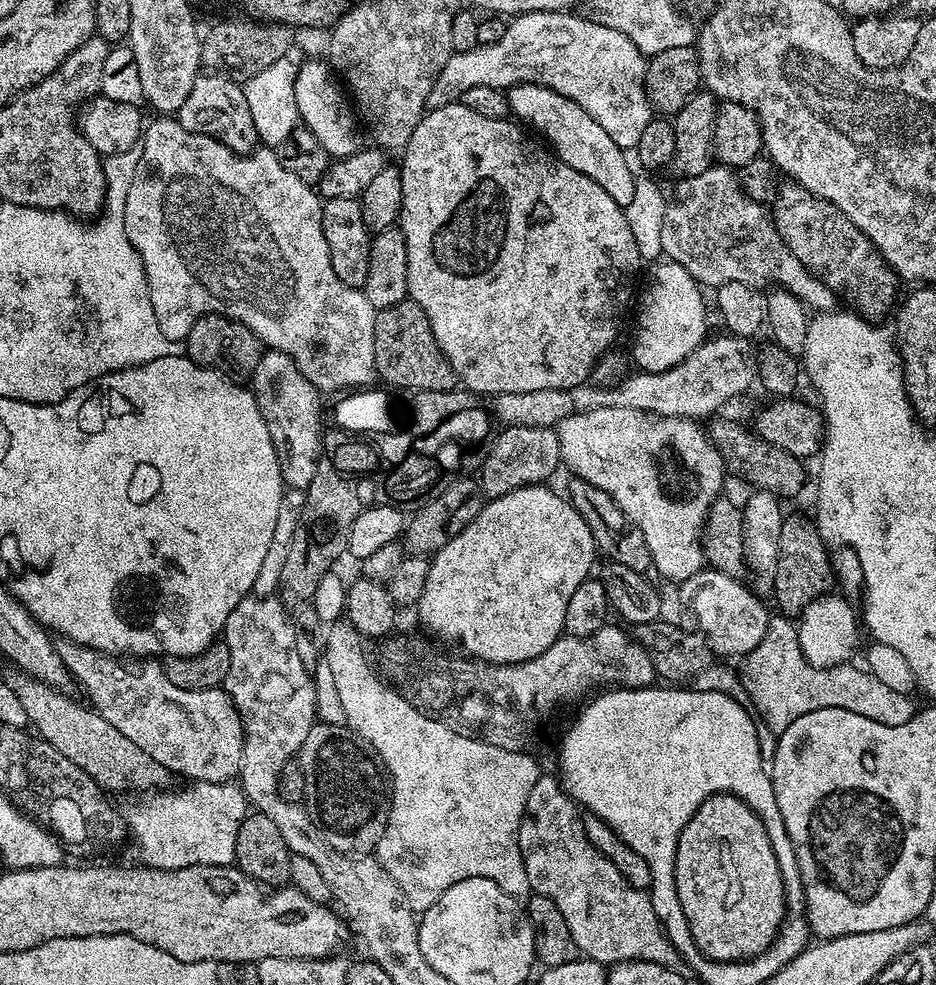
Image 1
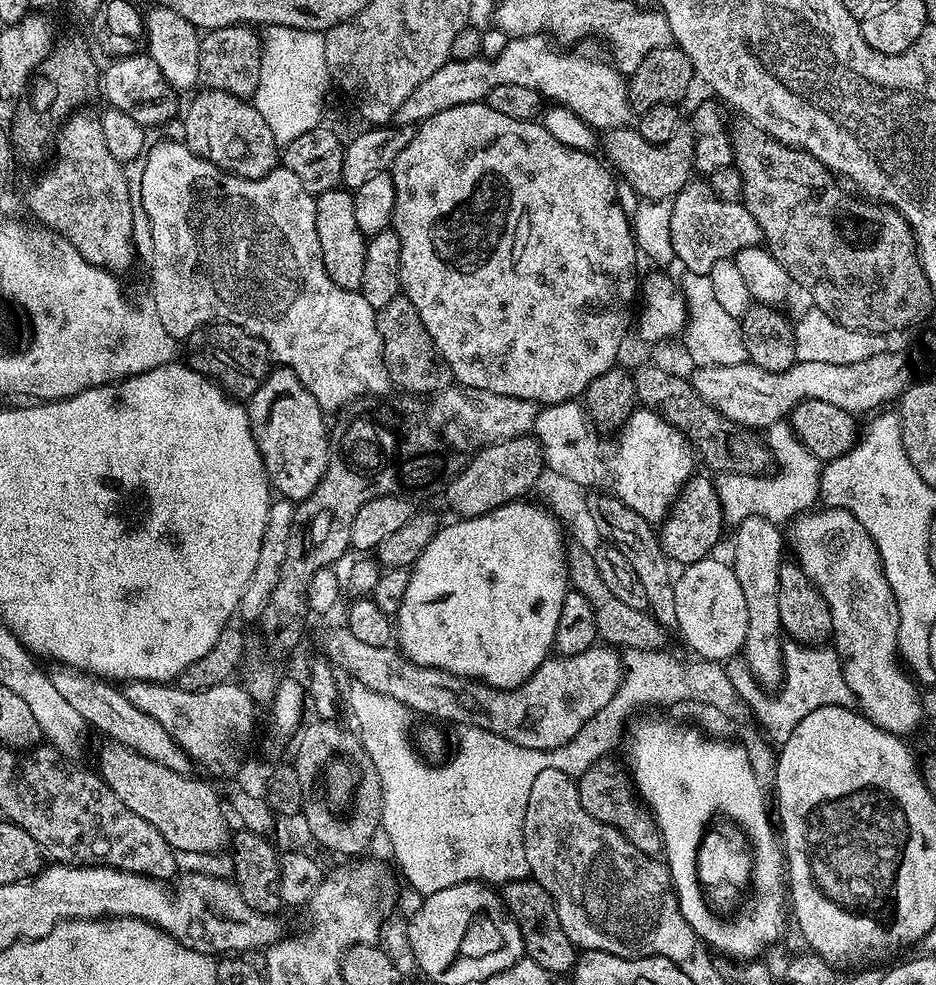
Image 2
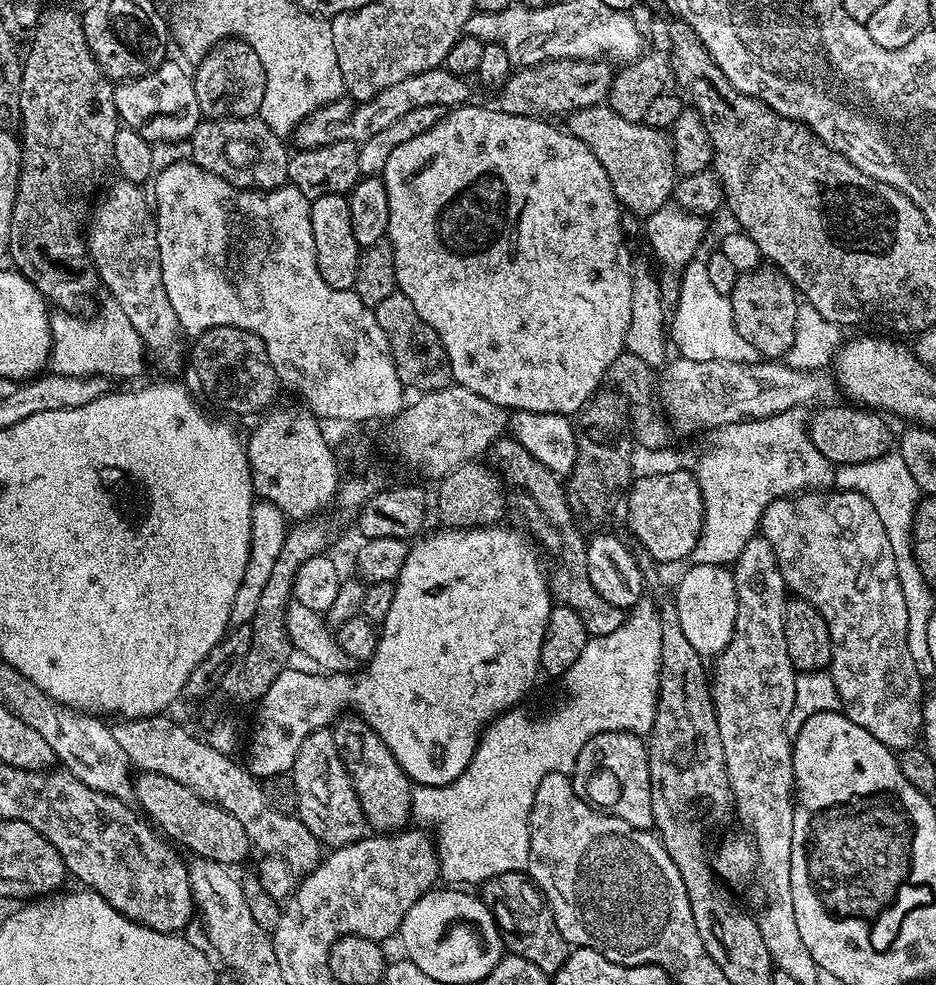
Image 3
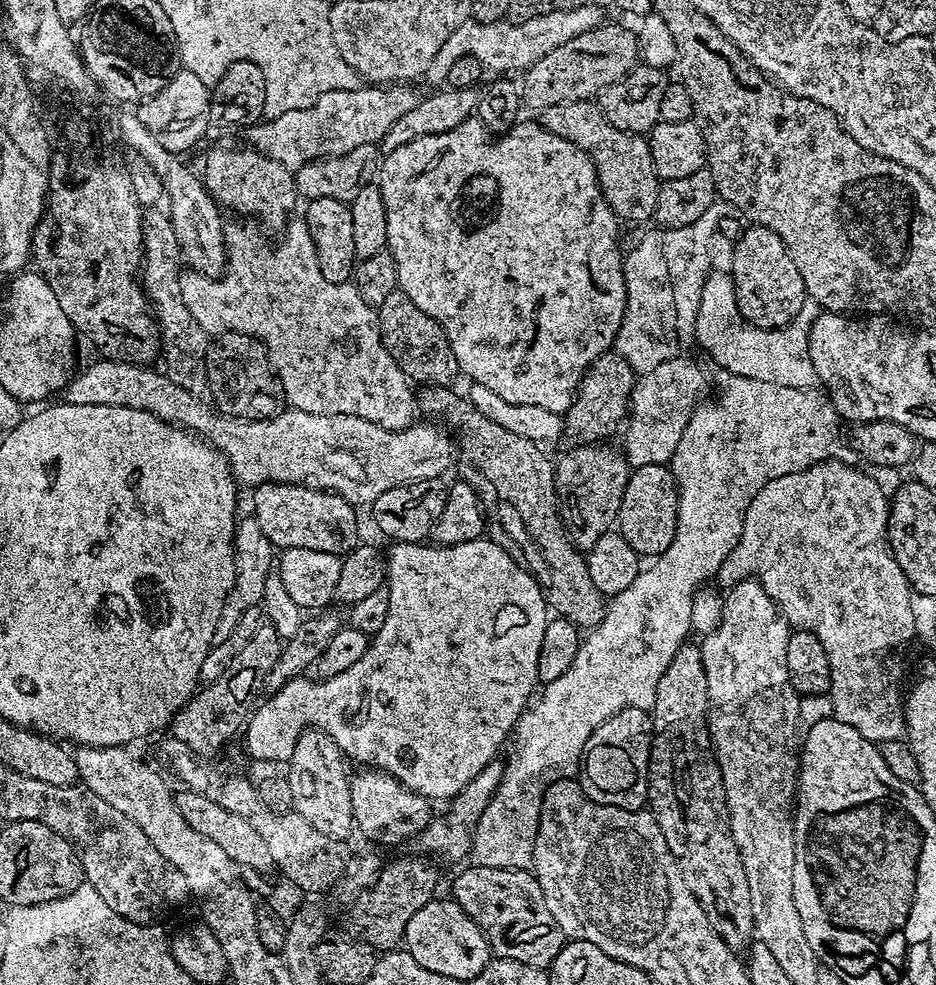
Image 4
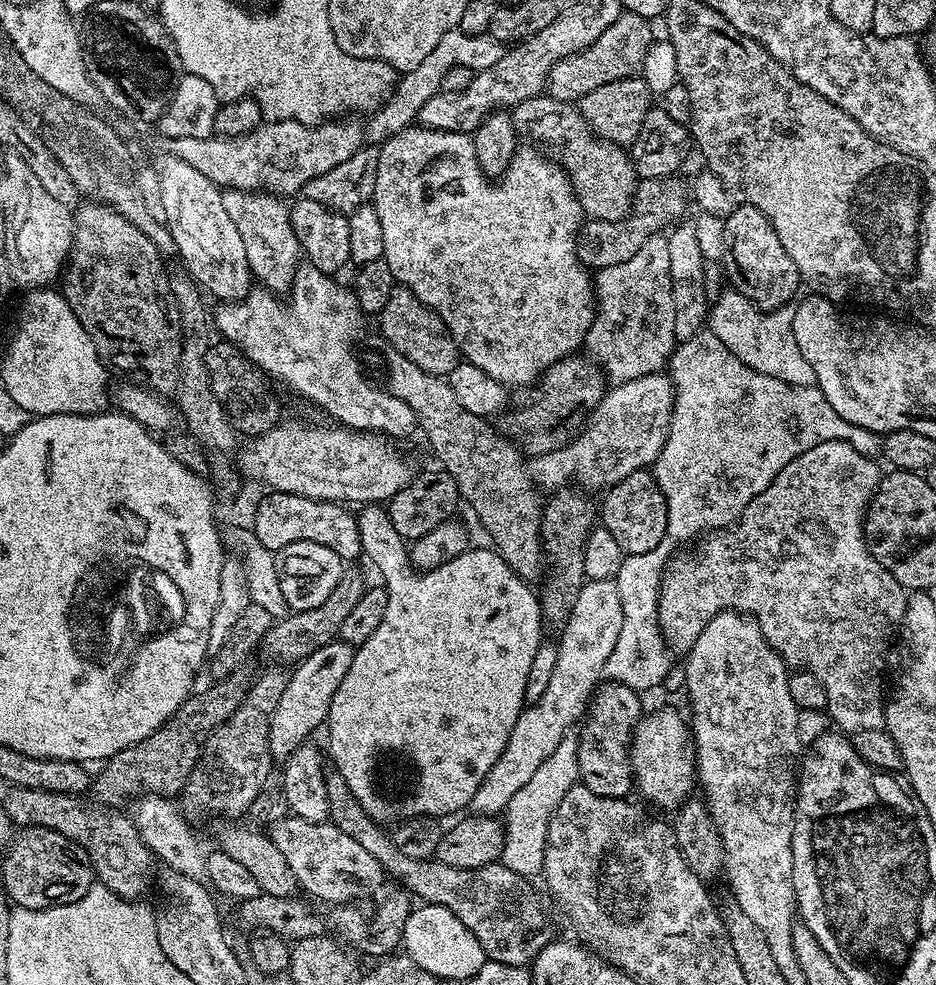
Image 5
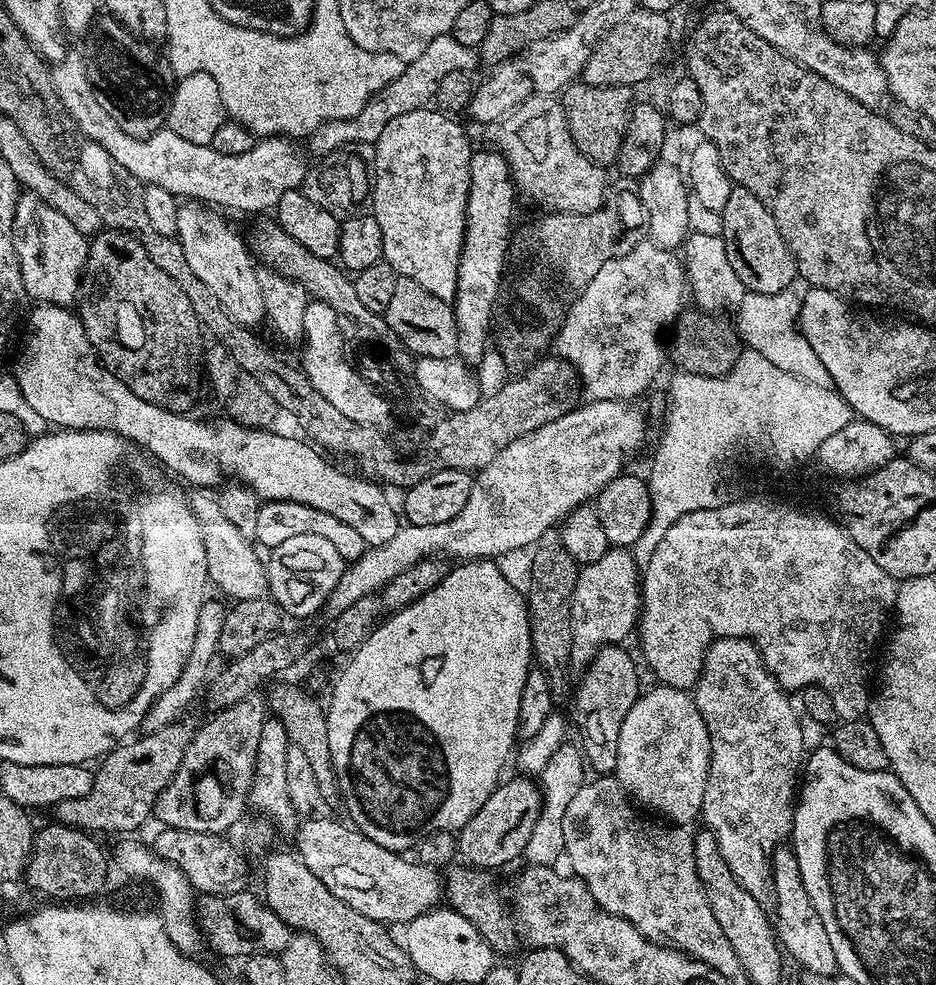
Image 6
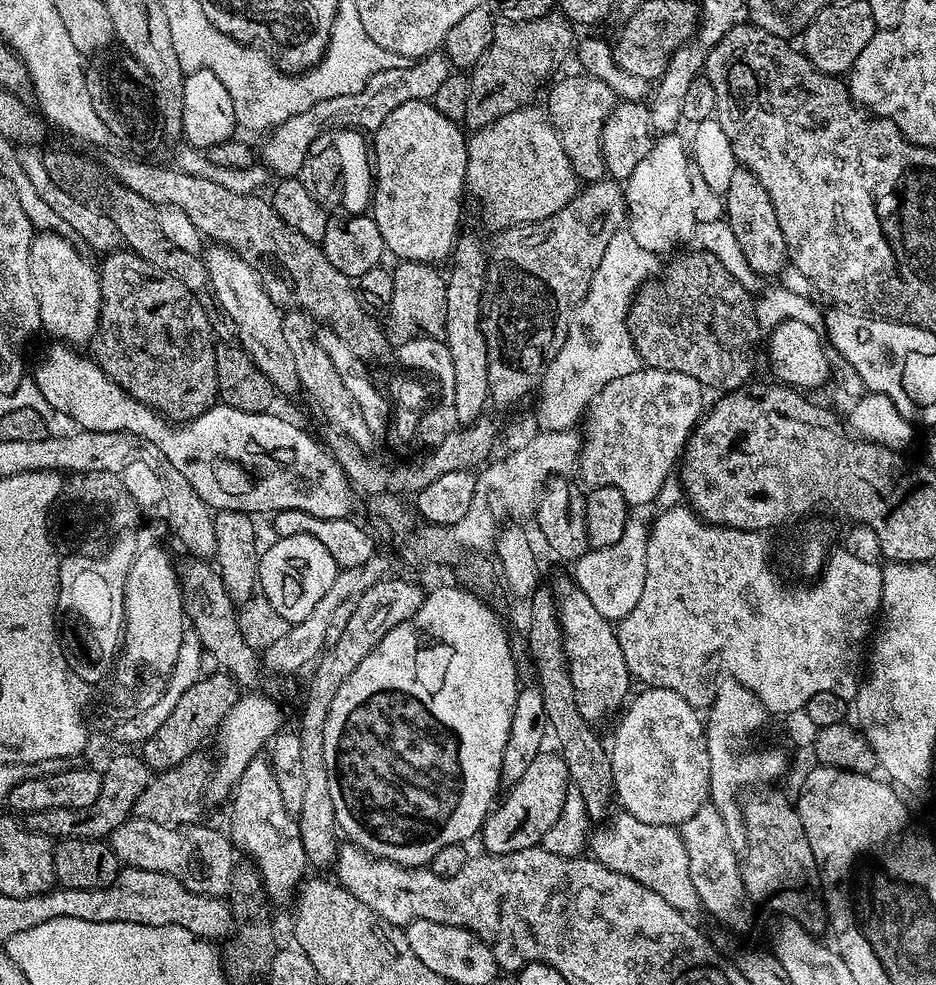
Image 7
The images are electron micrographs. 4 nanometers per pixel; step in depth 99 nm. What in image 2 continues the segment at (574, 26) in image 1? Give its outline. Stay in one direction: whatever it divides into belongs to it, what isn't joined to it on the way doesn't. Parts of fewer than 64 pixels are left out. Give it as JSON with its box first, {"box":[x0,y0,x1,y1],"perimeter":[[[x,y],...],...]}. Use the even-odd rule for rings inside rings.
{"box":[394,36,634,130],"perimeter":[[[518,36],[509,39],[506,50],[491,58],[474,60],[449,59],[402,106],[398,106],[394,120],[397,125],[419,126],[425,120],[442,114],[454,106],[483,101],[494,90],[494,86],[526,86],[539,92],[545,101],[561,105],[577,115],[582,122],[595,130],[623,128],[633,119],[634,113],[628,103],[628,82],[616,69],[615,63],[596,56],[587,56],[576,50],[561,50],[548,45],[549,37]],[[564,51],[564,52],[559,52]],[[608,63],[608,64],[607,64]]]}

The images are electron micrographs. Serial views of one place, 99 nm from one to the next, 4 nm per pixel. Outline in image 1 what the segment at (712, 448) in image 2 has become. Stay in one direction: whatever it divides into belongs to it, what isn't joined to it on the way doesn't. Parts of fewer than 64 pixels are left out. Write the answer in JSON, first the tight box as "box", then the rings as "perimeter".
{"box":[706,419,804,498],"perimeter":[[[713,419],[706,431],[720,457],[724,459],[725,469],[740,480],[753,484],[753,489],[773,492],[777,498],[796,496],[804,488],[804,468],[801,457],[790,454],[770,442],[766,442],[751,427],[743,428],[732,420]]]}

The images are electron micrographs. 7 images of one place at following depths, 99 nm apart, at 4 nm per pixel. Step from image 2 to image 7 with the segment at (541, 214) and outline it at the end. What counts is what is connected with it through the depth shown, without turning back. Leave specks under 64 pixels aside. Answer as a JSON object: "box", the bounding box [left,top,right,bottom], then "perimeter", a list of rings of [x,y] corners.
{"box":[370,100,468,262],"perimeter":[[[415,100],[398,106],[386,117],[386,122],[376,129],[376,154],[374,150],[374,187],[371,195],[370,215],[382,230],[385,249],[400,260],[423,262],[447,261],[458,239],[456,227],[460,224],[460,203],[466,200],[466,162],[468,142],[466,132],[457,121],[438,114],[433,104]]]}

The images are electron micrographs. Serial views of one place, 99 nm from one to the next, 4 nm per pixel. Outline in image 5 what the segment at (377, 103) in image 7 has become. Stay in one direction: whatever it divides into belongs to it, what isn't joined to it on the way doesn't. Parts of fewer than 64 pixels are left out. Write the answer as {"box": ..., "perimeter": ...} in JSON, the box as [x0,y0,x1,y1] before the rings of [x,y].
{"box":[366,27,505,146],"perimeter":[[[454,27],[446,34],[442,34],[442,42],[422,58],[422,66],[414,66],[412,72],[403,73],[397,79],[396,89],[392,95],[375,109],[366,120],[366,140],[369,145],[376,146],[385,140],[389,140],[394,134],[402,130],[413,127],[417,123],[416,115],[418,110],[428,99],[434,98],[442,86],[442,77],[448,71],[454,70],[454,66],[466,66],[473,74],[482,70],[490,70],[494,62],[498,62],[504,57],[505,45],[487,34],[475,36],[461,32],[459,27]]]}

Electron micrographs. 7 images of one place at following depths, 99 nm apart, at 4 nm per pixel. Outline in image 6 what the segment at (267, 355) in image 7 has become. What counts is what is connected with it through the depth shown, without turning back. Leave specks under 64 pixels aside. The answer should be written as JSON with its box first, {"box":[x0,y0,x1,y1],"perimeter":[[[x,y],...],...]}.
{"box":[175,202,266,330],"perimeter":[[[203,202],[181,203],[175,239],[182,246],[182,254],[186,254],[186,262],[190,262],[194,274],[198,274],[198,282],[206,282],[214,298],[222,302],[222,310],[230,314],[234,323],[245,330],[252,330],[256,328],[255,324],[263,325],[266,320],[262,289],[258,287],[257,265],[246,240],[218,215]]]}

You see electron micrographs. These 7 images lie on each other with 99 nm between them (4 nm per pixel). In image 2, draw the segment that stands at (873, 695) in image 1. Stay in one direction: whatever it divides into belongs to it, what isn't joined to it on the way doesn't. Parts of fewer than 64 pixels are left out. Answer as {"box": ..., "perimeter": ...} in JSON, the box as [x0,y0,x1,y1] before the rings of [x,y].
{"box":[724,642,854,746],"perimeter":[[[788,642],[784,645],[784,679],[775,689],[776,696],[765,690],[756,676],[748,669],[748,663],[743,658],[733,658],[724,664],[726,678],[738,690],[740,699],[748,705],[751,715],[760,722],[767,739],[773,745],[779,746],[790,738],[794,726],[806,718],[806,714],[818,710],[822,706],[842,706],[852,708],[854,701],[850,686],[846,684],[844,671],[840,665],[840,656],[828,646],[809,646]]]}

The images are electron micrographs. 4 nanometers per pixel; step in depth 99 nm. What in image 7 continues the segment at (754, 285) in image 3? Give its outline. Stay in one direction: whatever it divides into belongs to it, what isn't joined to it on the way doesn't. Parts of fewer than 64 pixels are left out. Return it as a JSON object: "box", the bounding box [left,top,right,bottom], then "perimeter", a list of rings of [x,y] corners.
{"box":[723,166,789,277],"perimeter":[[[737,166],[730,178],[730,190],[723,193],[727,222],[741,244],[741,250],[757,276],[779,277],[789,263],[786,238],[782,238],[782,226],[778,226],[778,214],[774,214],[774,202],[766,194],[766,186],[755,174],[743,166]]]}

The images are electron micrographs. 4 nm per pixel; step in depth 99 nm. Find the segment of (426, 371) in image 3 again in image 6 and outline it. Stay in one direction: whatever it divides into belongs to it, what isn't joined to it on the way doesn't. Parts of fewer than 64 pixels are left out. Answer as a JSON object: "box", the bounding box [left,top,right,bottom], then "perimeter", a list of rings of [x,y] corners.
{"box":[382,276,458,358],"perimeter":[[[397,276],[394,295],[390,297],[390,306],[386,306],[382,315],[388,328],[394,330],[394,334],[398,334],[398,338],[407,346],[413,357],[453,358],[457,355],[458,330],[451,303],[418,286],[414,278]]]}

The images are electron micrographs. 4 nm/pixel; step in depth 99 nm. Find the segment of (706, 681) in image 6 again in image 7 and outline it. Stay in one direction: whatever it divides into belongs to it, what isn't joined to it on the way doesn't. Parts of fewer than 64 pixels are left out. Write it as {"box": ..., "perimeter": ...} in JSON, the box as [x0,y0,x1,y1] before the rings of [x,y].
{"box":[705,678,784,846],"perimeter":[[[731,678],[725,679],[717,687],[716,696],[706,709],[705,738],[708,740],[710,760],[707,799],[716,807],[718,814],[722,814],[722,822],[726,822],[726,830],[732,843],[737,846],[744,844],[744,813],[740,801],[742,793],[749,786],[767,785],[775,781],[772,780],[775,776],[784,772],[782,749],[764,748],[761,752],[744,752],[748,736],[754,735],[763,726],[764,719],[764,707],[755,694]]]}

